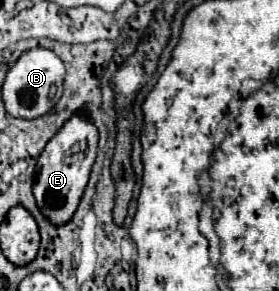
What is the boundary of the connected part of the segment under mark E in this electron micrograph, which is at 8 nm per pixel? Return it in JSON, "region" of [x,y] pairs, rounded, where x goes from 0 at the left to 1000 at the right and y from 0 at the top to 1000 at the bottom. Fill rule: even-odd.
{"region":[[[287,381],[280,395],[258,395],[215,436],[215,450],[165,491],[165,505],[136,546],[136,567],[129,567],[122,677],[136,691],[143,725],[158,732],[158,746],[179,766],[194,766],[194,773],[244,766],[258,753],[258,739],[272,732],[272,711],[280,711],[301,643],[315,629],[323,581],[344,546],[344,519],[351,519],[351,443],[337,436],[323,395],[308,395],[301,381]],[[272,498],[287,505],[287,519],[265,533],[237,533]]]}

